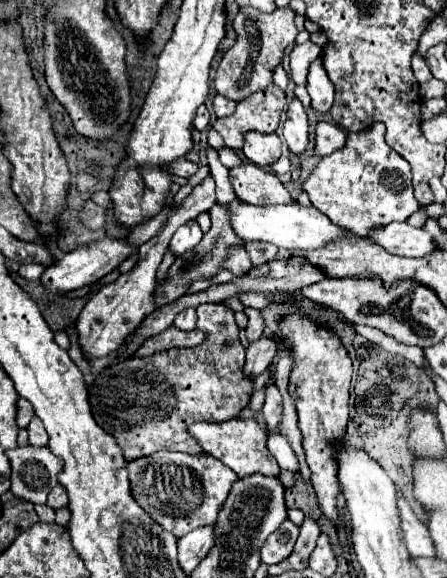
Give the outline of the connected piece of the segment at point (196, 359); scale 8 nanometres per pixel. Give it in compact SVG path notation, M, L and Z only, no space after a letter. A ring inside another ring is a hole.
M201 304L197 308L197 328L205 334L205 342L195 348L173 348L167 352L157 352L145 358L125 358L113 366L107 366L97 374L95 382L89 386L89 404L93 418L99 426L117 440L127 462L149 456L157 450L177 450L187 454L203 452L195 438L187 434L187 424L191 422L223 422L235 418L251 398L253 380L243 376L245 348L239 342L239 326L235 324L235 312L225 304Z

